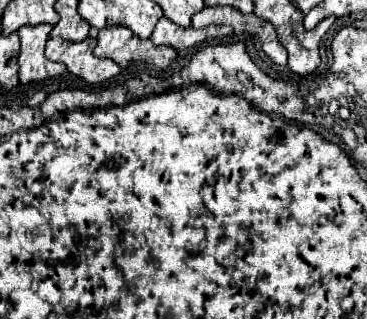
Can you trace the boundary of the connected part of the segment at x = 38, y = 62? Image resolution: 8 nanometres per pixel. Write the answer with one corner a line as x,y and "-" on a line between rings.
23,25
17,33
21,37
21,53
19,53
19,79
21,83
41,81
67,71
64,64
51,62
45,57
45,43
51,33
51,25

